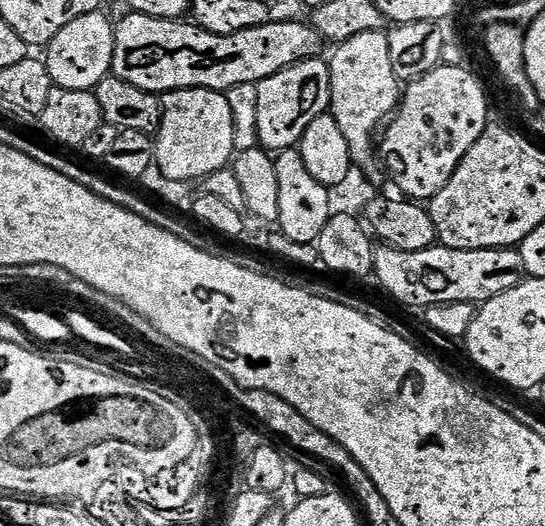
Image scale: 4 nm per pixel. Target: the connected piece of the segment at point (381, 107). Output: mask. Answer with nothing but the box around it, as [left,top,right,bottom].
[330,30,402,174]

